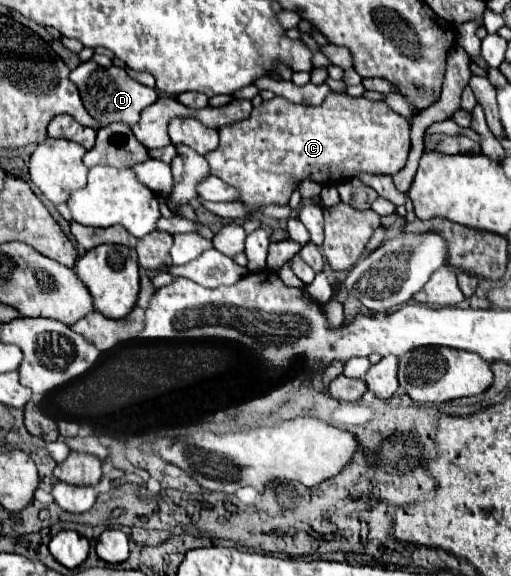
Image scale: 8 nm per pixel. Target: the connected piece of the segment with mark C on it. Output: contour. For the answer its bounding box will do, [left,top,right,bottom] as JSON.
[205,92,411,206]

